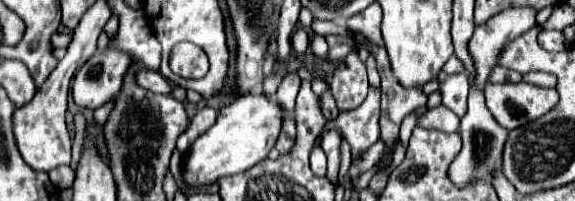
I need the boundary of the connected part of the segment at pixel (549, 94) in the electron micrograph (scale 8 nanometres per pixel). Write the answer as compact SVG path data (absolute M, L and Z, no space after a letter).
M527 82L487 84L485 100L493 118L503 128L513 130L551 112L559 102L559 94L555 88L541 88Z

